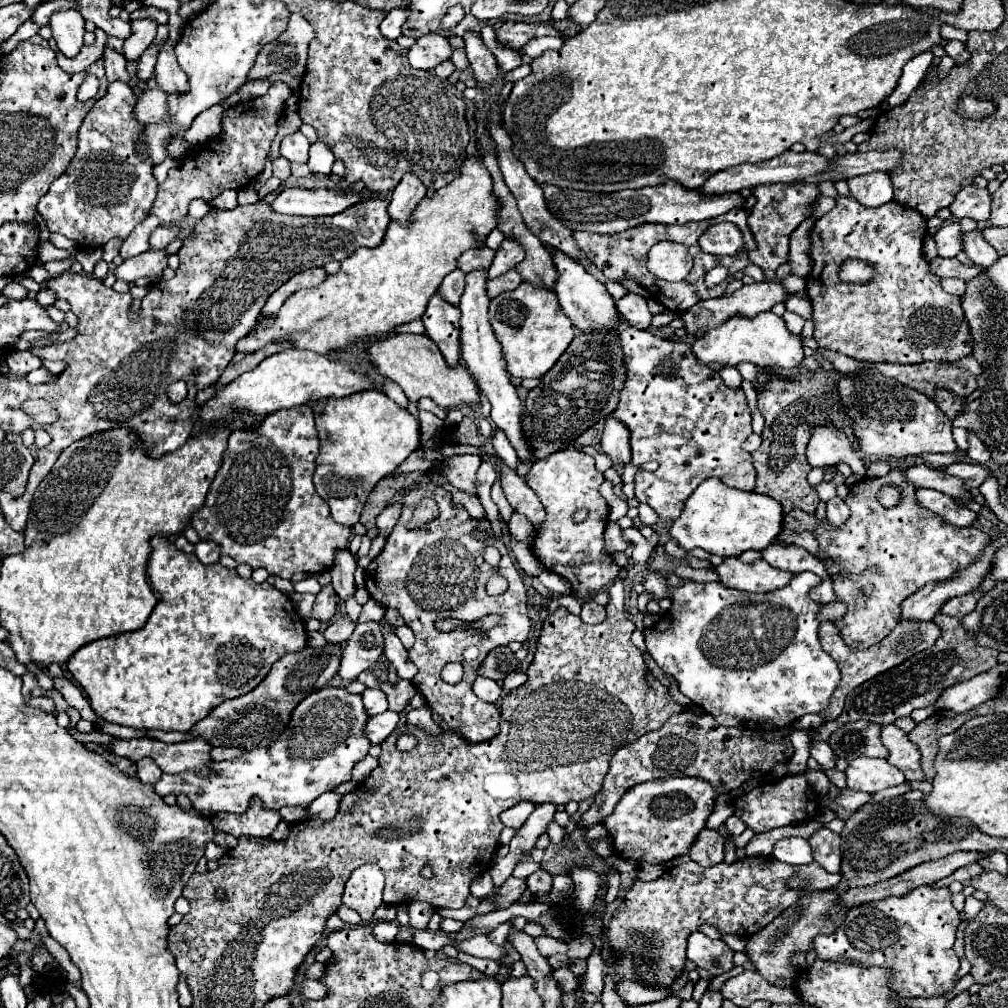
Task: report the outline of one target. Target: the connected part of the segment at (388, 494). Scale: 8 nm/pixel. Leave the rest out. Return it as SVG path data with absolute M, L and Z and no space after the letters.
M413 472L413 474L405 474L405 476L387 476L383 478L375 490L369 494L367 502L365 502L365 508L361 512L361 524L367 528L367 534L373 538L377 536L377 524L375 524L375 518L381 514L381 510L403 490L407 490L411 484L419 482L421 478L421 472Z

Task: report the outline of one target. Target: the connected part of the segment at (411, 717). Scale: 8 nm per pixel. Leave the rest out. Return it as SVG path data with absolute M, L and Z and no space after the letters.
M421 706L421 708L413 708L409 714L407 714L407 722L413 724L413 726L419 726L423 728L425 732L429 734L439 734L441 732L441 726L437 726L433 722L433 714L427 706Z

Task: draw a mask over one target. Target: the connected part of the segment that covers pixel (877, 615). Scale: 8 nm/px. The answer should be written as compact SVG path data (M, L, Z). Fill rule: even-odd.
M893 468L881 478L863 478L849 488L845 498L851 514L839 528L827 520L817 520L815 514L793 508L783 518L783 528L791 532L813 532L819 550L817 558L825 564L837 602L847 606L841 620L833 624L843 642L851 648L863 650L881 642L901 620L901 604L905 598L921 590L927 582L941 582L951 578L981 556L989 536L973 526L973 532L947 524L943 518L927 508L921 508L915 498L915 488L907 482L901 468ZM883 484L893 484L903 490L903 500L895 508L883 508L877 502L877 492Z

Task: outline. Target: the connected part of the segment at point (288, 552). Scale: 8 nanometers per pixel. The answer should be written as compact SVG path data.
M311 406L277 410L277 414L265 416L257 430L233 430L221 470L209 488L205 506L191 522L201 540L217 542L221 554L231 556L237 564L249 564L253 570L265 568L269 574L285 580L291 580L295 572L313 576L327 572L333 566L335 548L345 548L351 538L351 528L341 526L331 518L327 502L315 492L311 482L315 458L319 454L319 438L311 412Z

